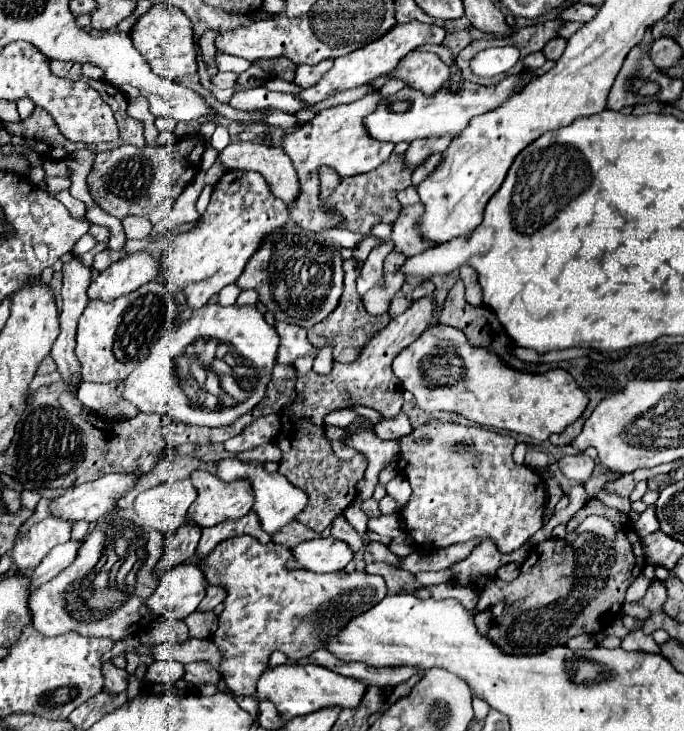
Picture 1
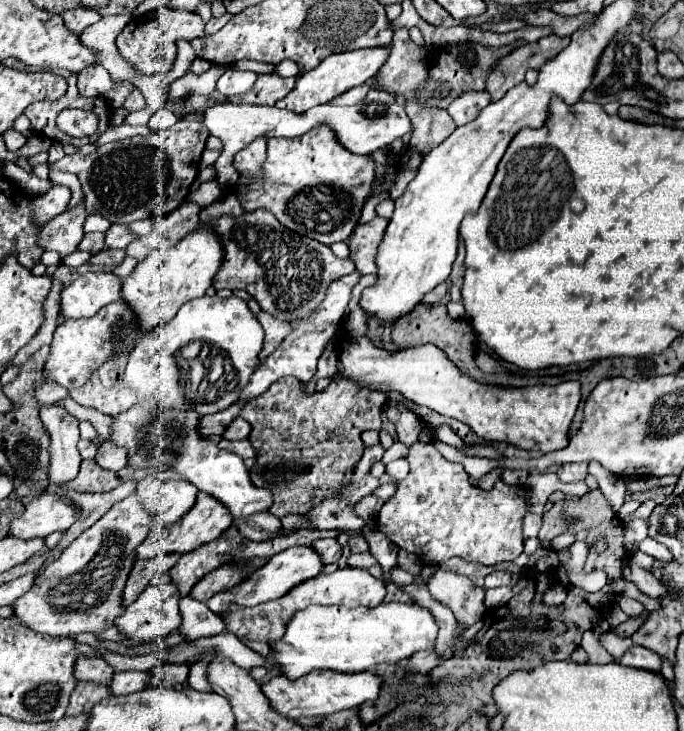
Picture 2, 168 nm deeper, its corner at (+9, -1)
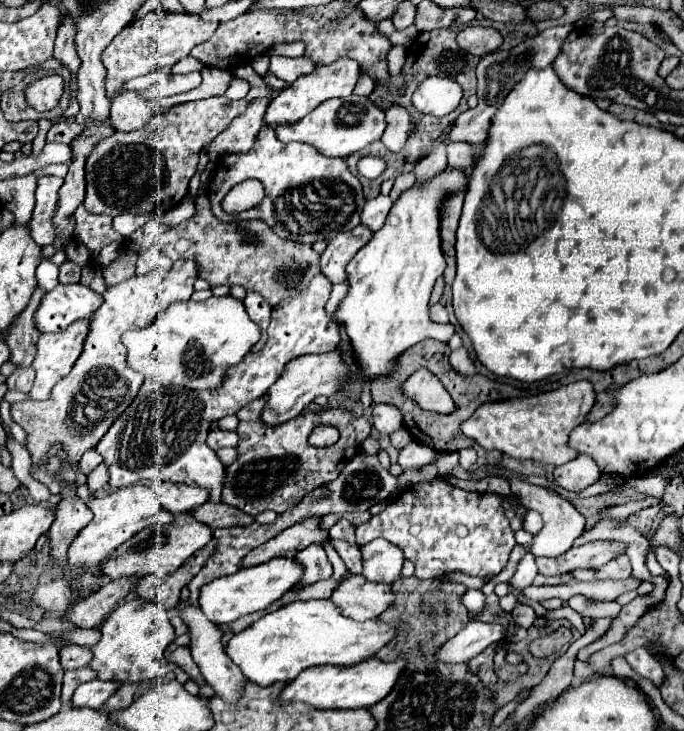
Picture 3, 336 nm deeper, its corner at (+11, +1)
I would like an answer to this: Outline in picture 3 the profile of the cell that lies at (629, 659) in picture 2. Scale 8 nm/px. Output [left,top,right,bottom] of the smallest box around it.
[626,649,664,685]

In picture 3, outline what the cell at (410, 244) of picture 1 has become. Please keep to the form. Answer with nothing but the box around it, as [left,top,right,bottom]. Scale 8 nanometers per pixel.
[320,225,374,283]

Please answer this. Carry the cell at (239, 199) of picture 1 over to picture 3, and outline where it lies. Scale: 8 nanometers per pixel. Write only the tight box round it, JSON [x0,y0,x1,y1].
[12,259,198,463]

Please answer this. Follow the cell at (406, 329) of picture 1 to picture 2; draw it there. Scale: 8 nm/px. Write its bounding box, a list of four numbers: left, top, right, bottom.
[240,377,386,517]

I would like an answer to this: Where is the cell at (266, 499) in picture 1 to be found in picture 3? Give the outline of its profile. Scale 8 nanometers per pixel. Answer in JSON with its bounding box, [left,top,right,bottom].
[96,275,340,503]

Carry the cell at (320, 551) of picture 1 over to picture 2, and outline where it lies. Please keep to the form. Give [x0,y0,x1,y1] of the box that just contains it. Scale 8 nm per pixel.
[206,547,322,615]

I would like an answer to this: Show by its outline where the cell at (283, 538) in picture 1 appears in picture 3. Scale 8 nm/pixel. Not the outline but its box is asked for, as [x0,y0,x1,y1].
[194,505,254,529]

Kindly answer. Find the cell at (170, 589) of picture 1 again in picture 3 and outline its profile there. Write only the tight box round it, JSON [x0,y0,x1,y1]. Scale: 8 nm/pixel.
[90,599,176,683]

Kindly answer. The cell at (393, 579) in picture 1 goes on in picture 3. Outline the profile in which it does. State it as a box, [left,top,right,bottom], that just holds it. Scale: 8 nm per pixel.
[332,539,362,573]

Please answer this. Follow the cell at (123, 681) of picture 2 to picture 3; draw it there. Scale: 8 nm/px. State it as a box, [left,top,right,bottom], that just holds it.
[72,679,122,709]

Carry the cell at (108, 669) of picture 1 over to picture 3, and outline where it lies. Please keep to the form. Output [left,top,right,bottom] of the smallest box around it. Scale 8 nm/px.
[60,645,92,669]

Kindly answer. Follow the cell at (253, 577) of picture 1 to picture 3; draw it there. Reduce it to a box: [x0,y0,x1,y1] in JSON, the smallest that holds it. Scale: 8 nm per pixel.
[330,571,394,621]

